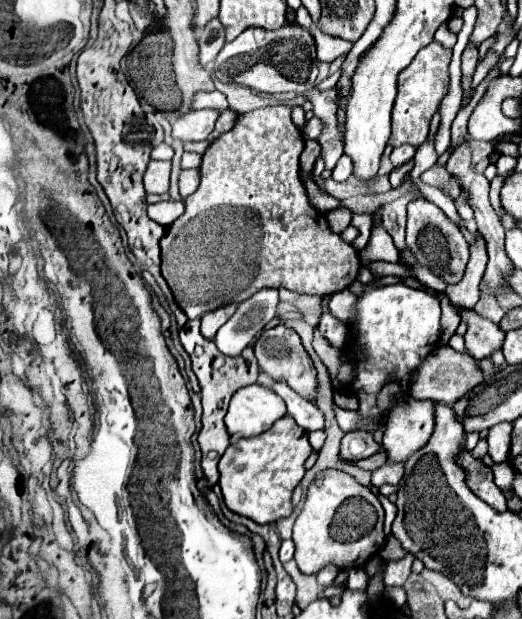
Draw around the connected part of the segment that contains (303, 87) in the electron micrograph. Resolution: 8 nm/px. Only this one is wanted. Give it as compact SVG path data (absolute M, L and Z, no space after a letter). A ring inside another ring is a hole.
M287 24L281 30L247 28L233 42L225 42L223 50L217 54L213 64L213 76L225 84L239 84L253 88L255 92L267 92L267 94L277 94L277 92L307 94L313 104L315 116L321 118L325 124L323 134L319 136L317 142L323 148L321 154L325 158L325 168L333 170L343 154L343 134L337 124L337 90L333 88L329 92L319 92L315 88L315 72L317 66L315 66L313 36L297 24Z

